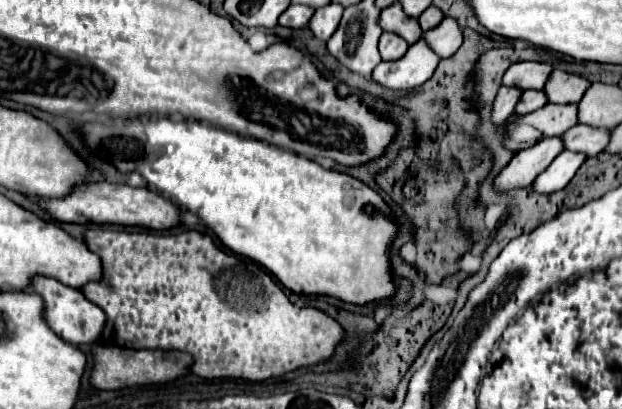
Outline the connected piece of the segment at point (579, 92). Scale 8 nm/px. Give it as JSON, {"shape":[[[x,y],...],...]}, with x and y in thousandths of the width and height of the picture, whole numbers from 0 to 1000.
{"shape":[[[889,171],[873,220],[879,225],[879,240],[889,254],[928,254],[947,210],[950,200],[928,181],[915,181],[908,171]]]}

